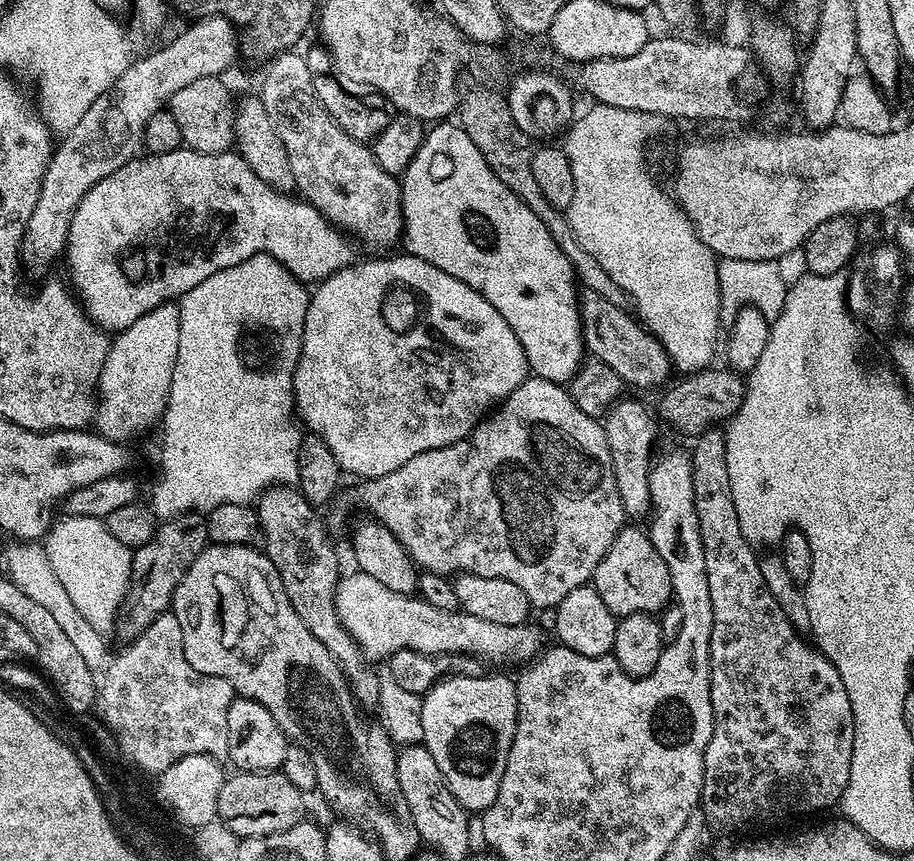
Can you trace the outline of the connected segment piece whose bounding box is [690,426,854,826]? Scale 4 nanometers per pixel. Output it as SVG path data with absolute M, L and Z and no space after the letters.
M713 426L707 428L701 436L695 437L696 444L690 451L690 459L692 461L692 485L694 486L694 510L698 514L698 530L702 534L702 554L706 554L706 582L710 582L710 606L714 610L714 626L710 630L710 698L712 699L712 737L706 746L706 754L704 755L704 781L702 782L702 790L700 791L700 804L703 807L705 814L713 825L717 824L744 824L747 820L752 820L755 816L768 816L771 812L820 812L823 808L839 805L840 796L846 790L848 779L850 778L850 758L854 750L854 714L850 710L850 694L846 694L846 686L842 686L842 678L838 678L838 670L834 670L834 666L829 660L824 657L811 643L806 644L801 633L794 626L790 626L790 622L786 622L786 614L782 614L782 610L778 607L778 602L774 602L774 594L770 594L770 590L766 590L766 582L762 582L762 570L760 569L760 560L756 556L757 549L749 544L748 539L742 534L742 526L738 526L738 510L734 510L734 498L730 490L730 470L726 470L726 442L724 441L724 432L719 427Z

